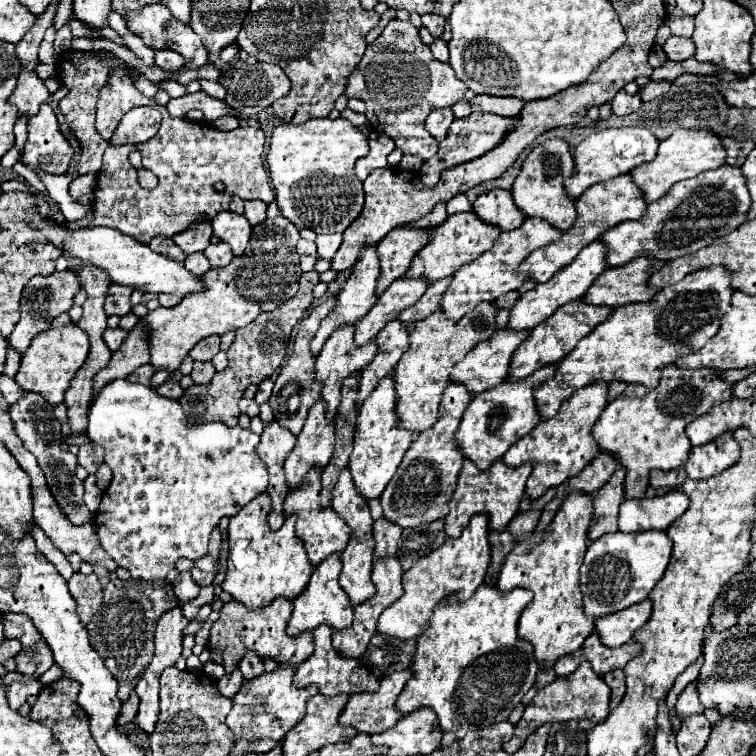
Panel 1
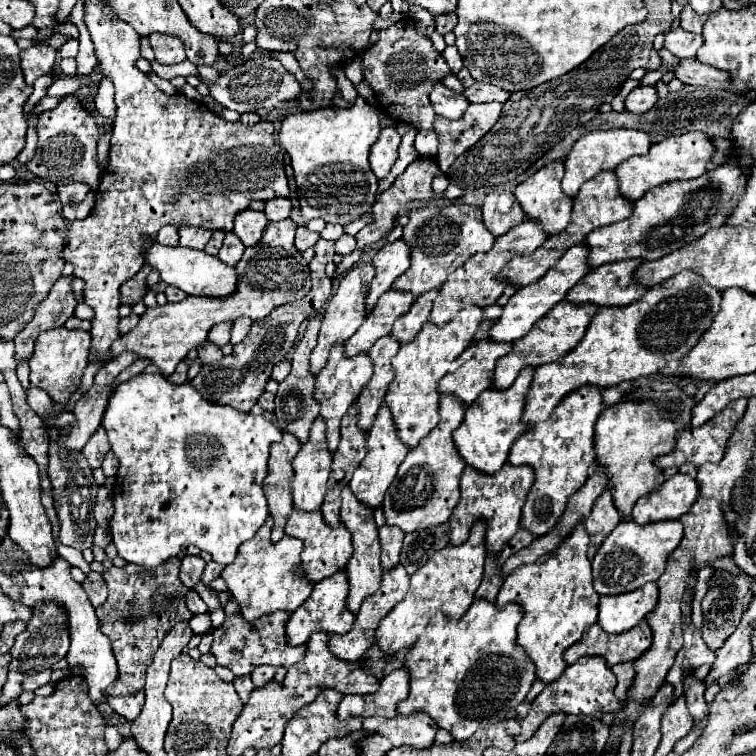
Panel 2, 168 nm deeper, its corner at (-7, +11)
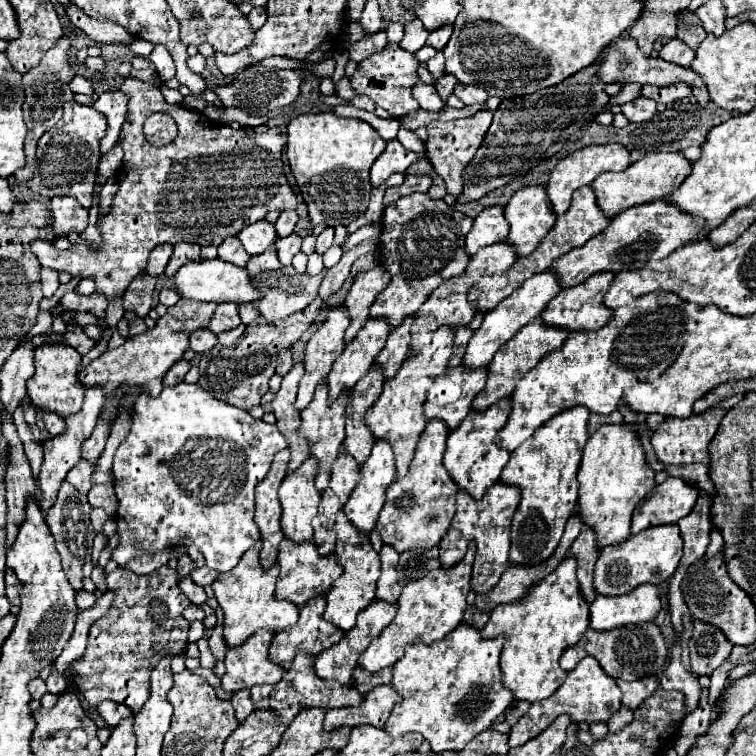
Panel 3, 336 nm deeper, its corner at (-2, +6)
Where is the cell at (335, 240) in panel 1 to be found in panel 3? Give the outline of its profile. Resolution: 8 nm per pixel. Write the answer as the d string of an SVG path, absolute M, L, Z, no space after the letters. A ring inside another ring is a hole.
M325 227L325 231L317 237L317 245L315 245L315 251L317 253L325 253L329 247L333 245L333 229L331 227Z

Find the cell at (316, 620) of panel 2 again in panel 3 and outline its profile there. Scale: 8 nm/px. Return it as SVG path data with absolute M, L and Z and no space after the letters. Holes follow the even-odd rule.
M319 597L319 601L307 601L307 605L301 607L301 615L299 621L291 627L285 629L283 633L277 633L273 637L271 649L269 649L269 657L273 663L277 665L285 665L289 663L299 651L309 651L311 655L319 655L323 649L329 649L331 645L335 645L337 641L341 641L341 637L345 635L337 625L333 625L331 621L323 619L323 611L325 611L325 597Z

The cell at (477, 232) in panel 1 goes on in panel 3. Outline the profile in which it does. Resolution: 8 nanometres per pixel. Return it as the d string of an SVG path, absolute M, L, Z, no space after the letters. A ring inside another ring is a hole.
M413 193L387 205L383 213L385 229L379 253L381 263L391 273L391 283L371 305L371 317L387 317L391 327L401 325L407 315L417 313L417 309L443 281L465 273L471 259L465 253L465 237L473 227L473 219L459 211L447 211L443 201L431 203L429 213L429 195Z

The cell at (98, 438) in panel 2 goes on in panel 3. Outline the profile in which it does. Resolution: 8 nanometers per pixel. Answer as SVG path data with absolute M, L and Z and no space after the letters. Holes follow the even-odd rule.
M81 459L81 461L67 473L67 481L69 481L79 493L87 495L89 489L93 487L93 481L91 481L93 473L95 473L95 463L89 463L87 459Z

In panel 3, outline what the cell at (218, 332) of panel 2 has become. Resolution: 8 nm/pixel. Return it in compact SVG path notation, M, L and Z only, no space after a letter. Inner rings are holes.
M221 303L215 311L215 317L209 323L209 329L219 335L223 331L235 329L239 325L239 313L237 313L237 305L235 303Z

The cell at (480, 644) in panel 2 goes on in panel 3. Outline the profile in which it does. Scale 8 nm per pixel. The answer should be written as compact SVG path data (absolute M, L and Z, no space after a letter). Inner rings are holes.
M461 623L447 637L431 645L423 641L409 643L405 655L393 665L391 685L403 701L393 707L385 731L391 737L417 731L431 743L435 753L461 751L513 703L499 669L499 653L505 641L505 637L483 639L477 627Z

